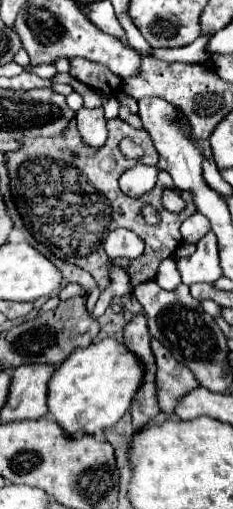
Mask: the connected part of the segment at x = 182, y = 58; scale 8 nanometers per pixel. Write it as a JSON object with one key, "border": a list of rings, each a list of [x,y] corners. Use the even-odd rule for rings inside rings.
{"border":[[[197,37],[187,47],[177,49],[155,49],[155,55],[161,60],[183,63],[207,63],[211,61],[212,55],[207,52],[207,37]]]}

